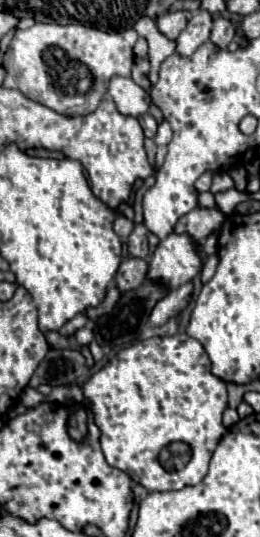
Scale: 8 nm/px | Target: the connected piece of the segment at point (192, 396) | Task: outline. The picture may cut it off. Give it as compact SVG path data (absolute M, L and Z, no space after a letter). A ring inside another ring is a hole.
M175 334L141 340L121 350L103 370L93 374L83 386L83 394L93 402L95 422L101 430L101 448L111 466L127 472L153 492L181 490L205 478L211 454L225 434L221 414L227 408L227 386L211 374L211 360L195 338ZM181 442L189 446L189 456L181 456Z

